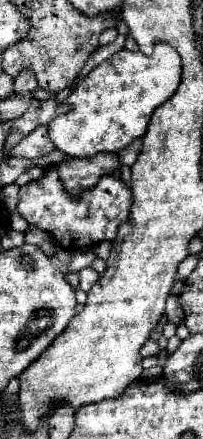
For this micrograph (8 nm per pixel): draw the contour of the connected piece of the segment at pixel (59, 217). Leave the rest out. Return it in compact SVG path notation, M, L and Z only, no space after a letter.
M48 167L38 181L30 181L28 185L20 187L18 193L18 213L36 227L48 231L62 249L80 251L98 245L100 241L112 241L116 237L118 225L130 217L130 189L124 185L122 179L104 175L100 181L84 191L78 201L64 195L62 183L54 167Z

